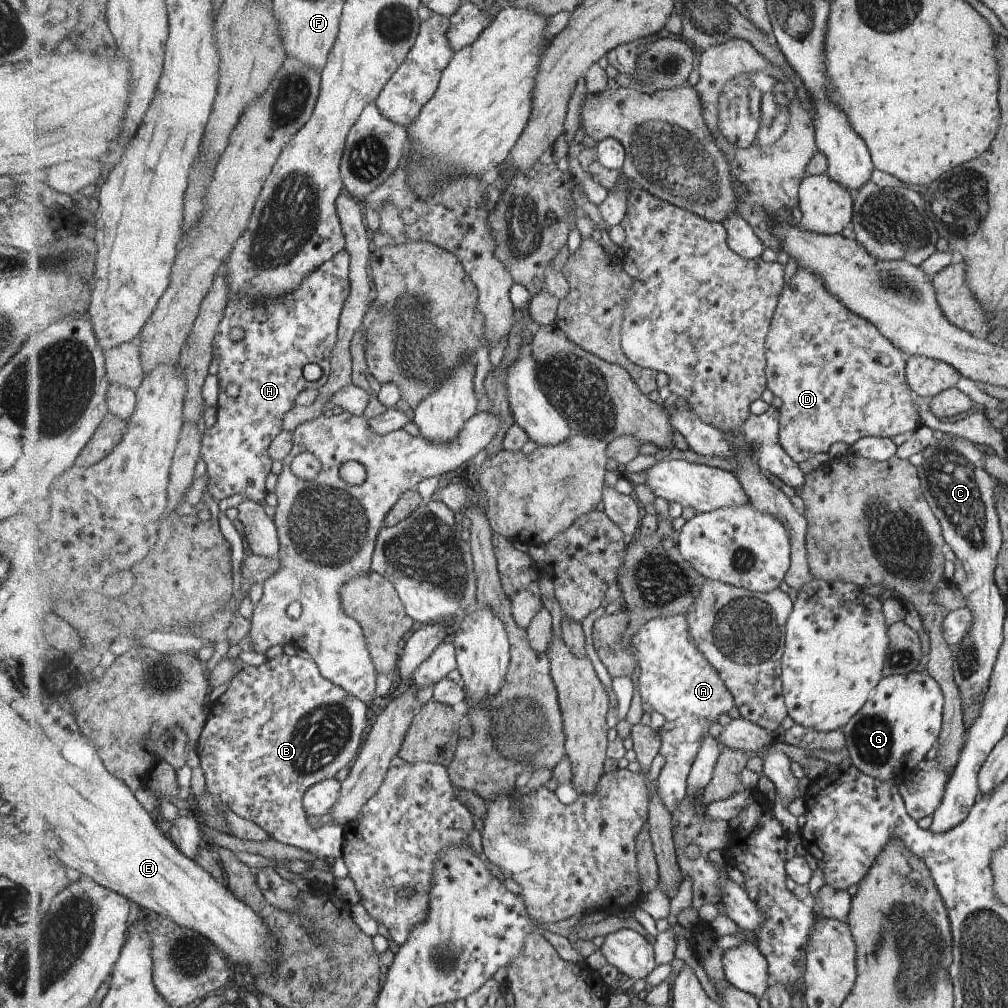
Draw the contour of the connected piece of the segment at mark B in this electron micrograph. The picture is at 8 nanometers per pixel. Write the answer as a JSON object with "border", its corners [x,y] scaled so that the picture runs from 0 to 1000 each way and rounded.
{"border":[[[297,646],[289,651],[279,648],[270,654],[266,654],[259,660],[245,660],[232,671],[226,684],[211,695],[208,708],[206,708],[204,719],[194,742],[199,756],[199,763],[203,766],[205,785],[217,789],[221,793],[222,798],[225,798],[233,808],[245,813],[250,813],[273,833],[295,839],[311,846],[313,849],[313,847],[318,847],[318,843],[316,843],[316,833],[318,831],[313,827],[314,823],[307,815],[307,808],[302,799],[302,790],[311,779],[334,770],[334,766],[340,764],[342,760],[347,762],[348,758],[356,750],[361,738],[360,726],[364,722],[367,709],[366,700],[362,698],[362,695],[346,688],[339,681],[323,674],[316,661],[314,661],[313,656],[311,653],[301,653],[300,647],[299,651]]]}

